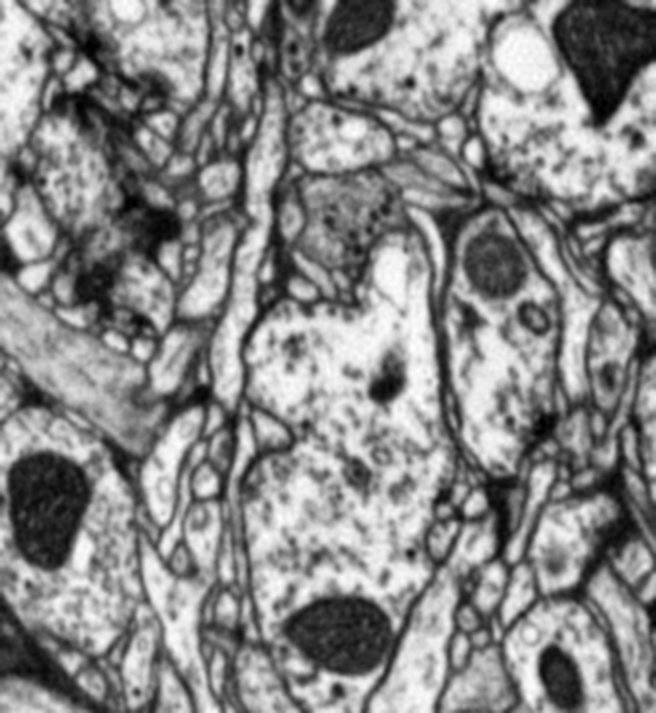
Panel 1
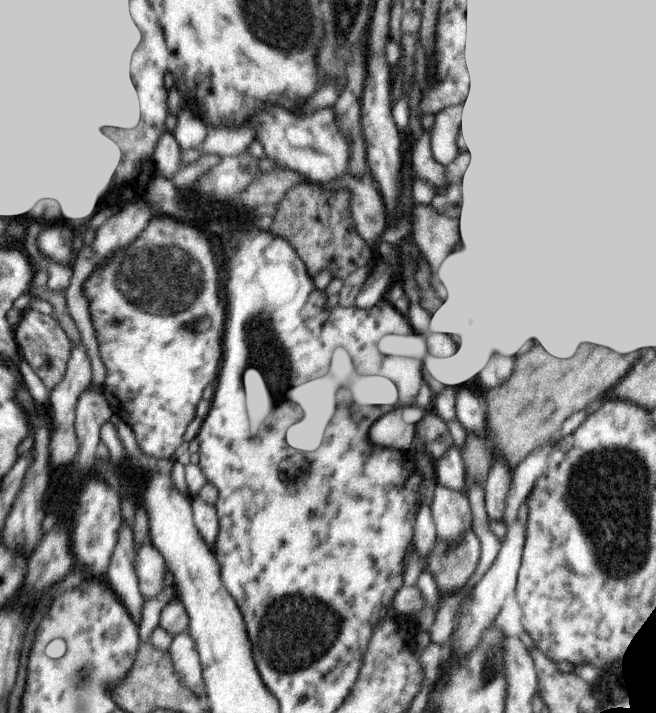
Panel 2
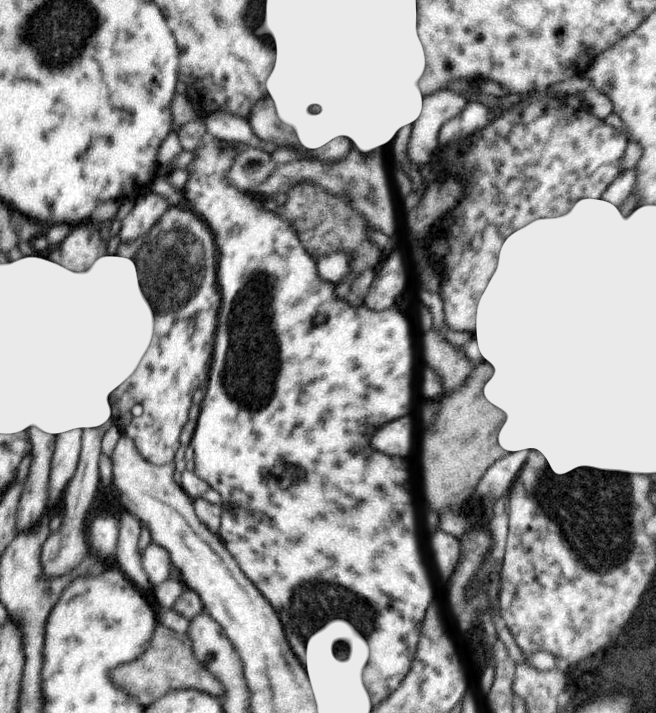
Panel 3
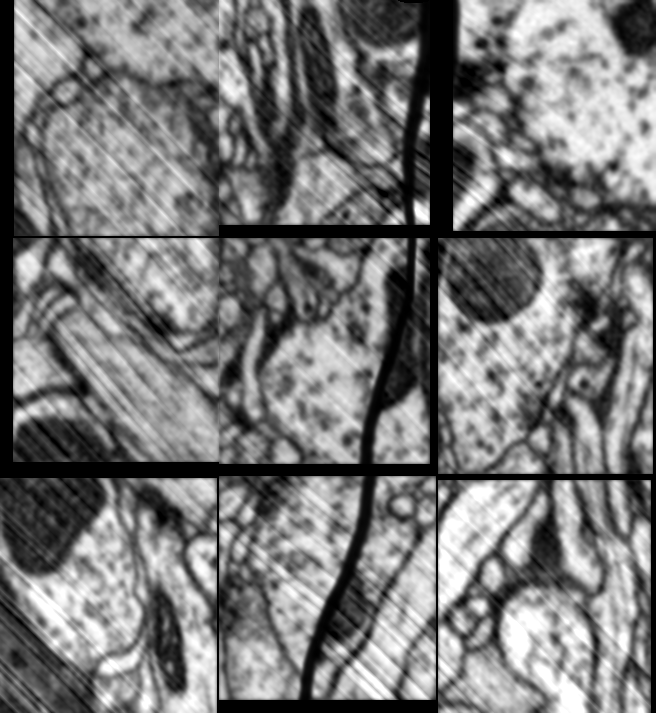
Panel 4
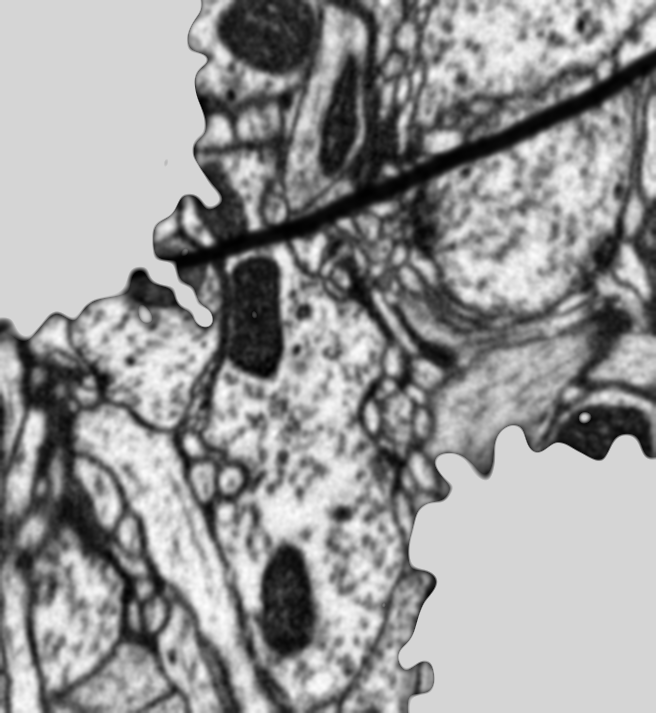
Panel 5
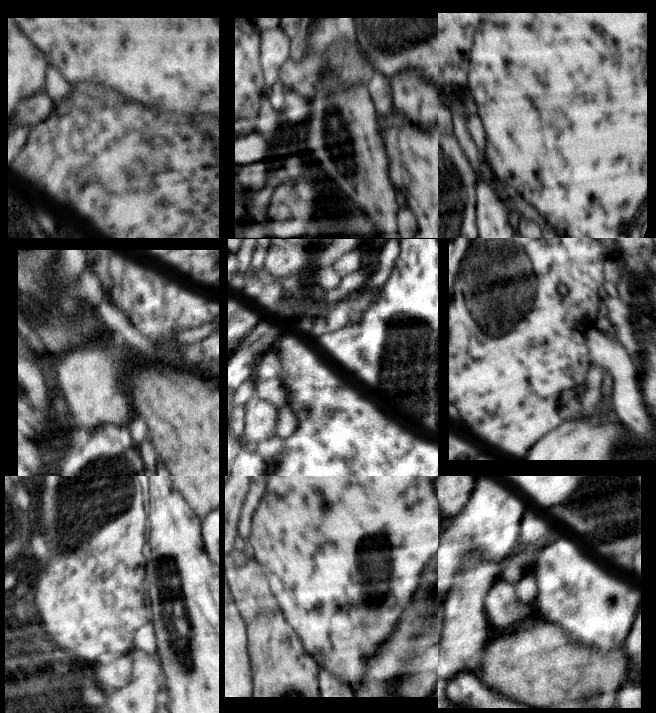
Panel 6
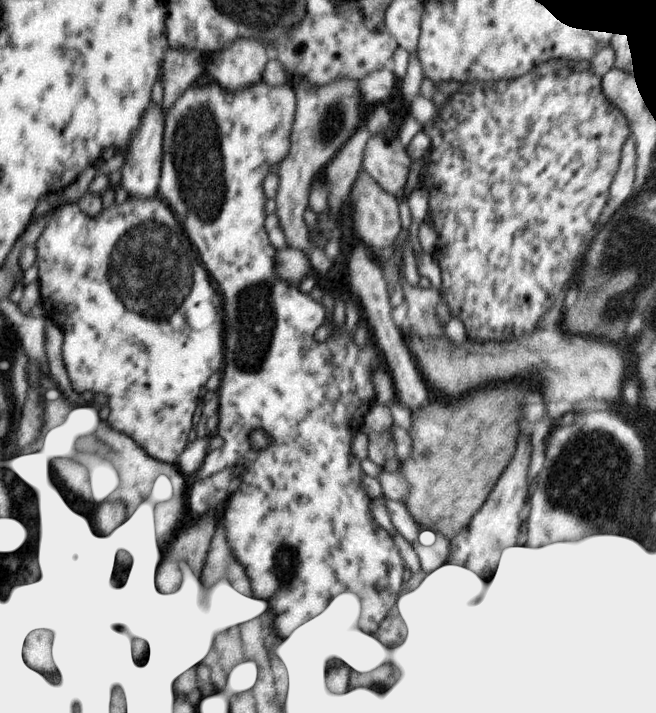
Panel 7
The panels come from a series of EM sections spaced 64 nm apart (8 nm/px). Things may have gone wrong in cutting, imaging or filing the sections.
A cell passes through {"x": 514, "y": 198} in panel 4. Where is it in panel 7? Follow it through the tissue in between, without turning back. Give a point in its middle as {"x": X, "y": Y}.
{"x": 144, "y": 168}

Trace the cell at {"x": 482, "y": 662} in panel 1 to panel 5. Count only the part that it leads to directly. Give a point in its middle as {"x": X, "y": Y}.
{"x": 130, "y": 681}

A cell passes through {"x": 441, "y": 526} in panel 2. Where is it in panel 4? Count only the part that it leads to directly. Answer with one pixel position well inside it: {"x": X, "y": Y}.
{"x": 227, "y": 503}

